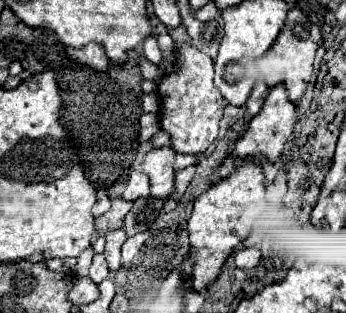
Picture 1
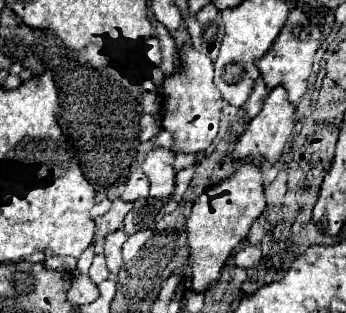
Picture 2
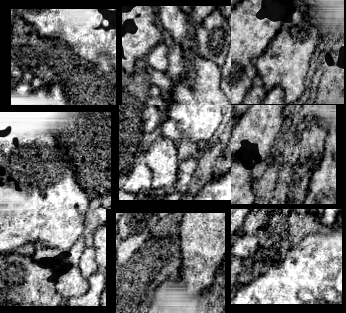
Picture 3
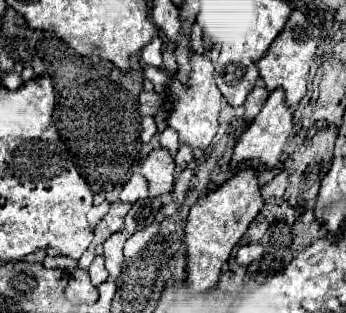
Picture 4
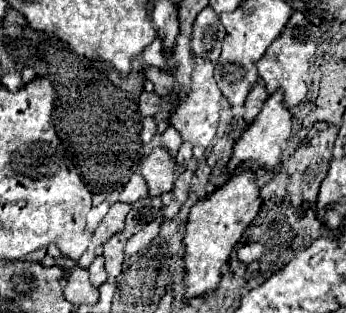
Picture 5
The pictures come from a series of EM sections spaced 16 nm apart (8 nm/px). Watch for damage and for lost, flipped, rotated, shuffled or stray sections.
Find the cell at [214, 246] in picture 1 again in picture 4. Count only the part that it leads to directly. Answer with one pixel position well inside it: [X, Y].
[219, 220]

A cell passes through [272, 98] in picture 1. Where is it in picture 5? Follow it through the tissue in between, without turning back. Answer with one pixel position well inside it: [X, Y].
[263, 141]

